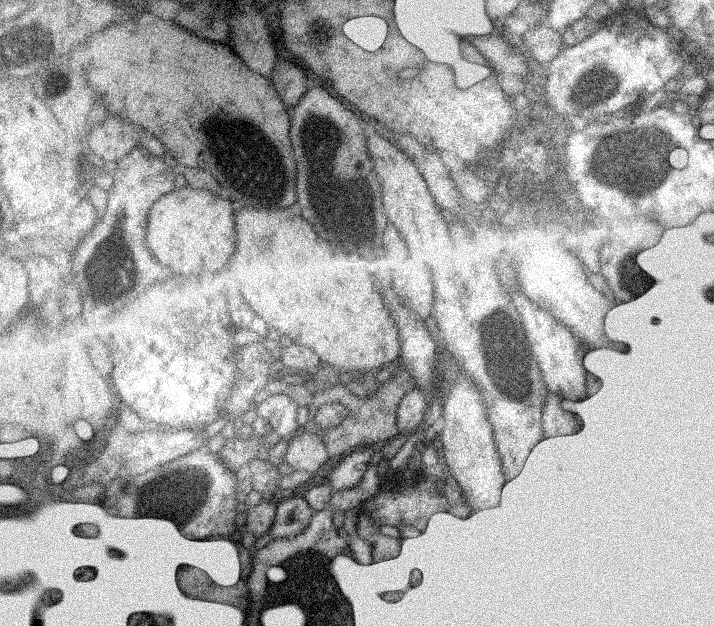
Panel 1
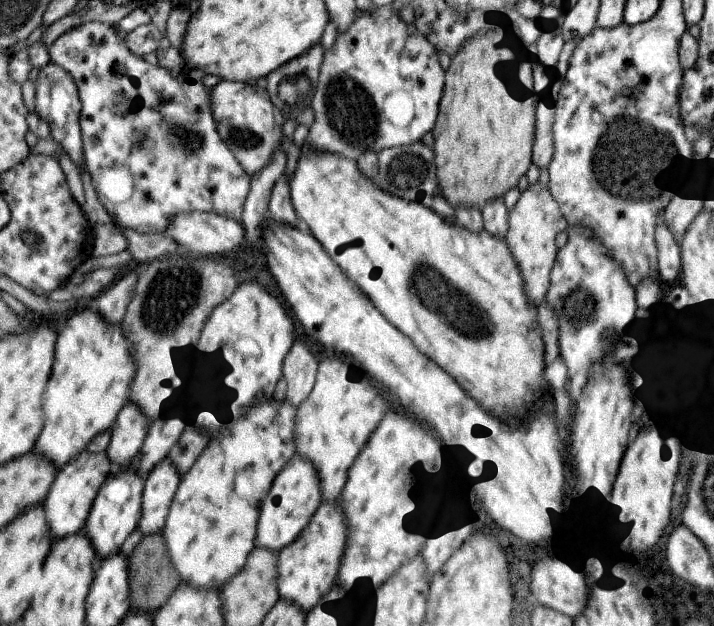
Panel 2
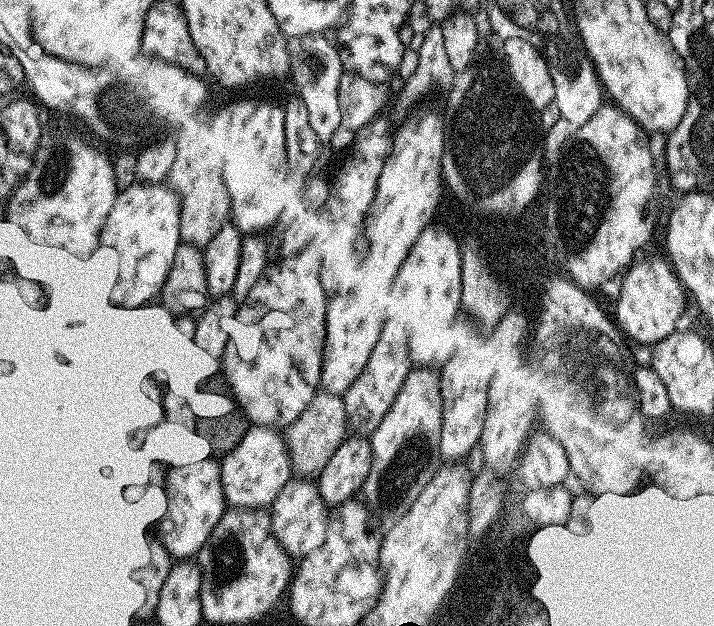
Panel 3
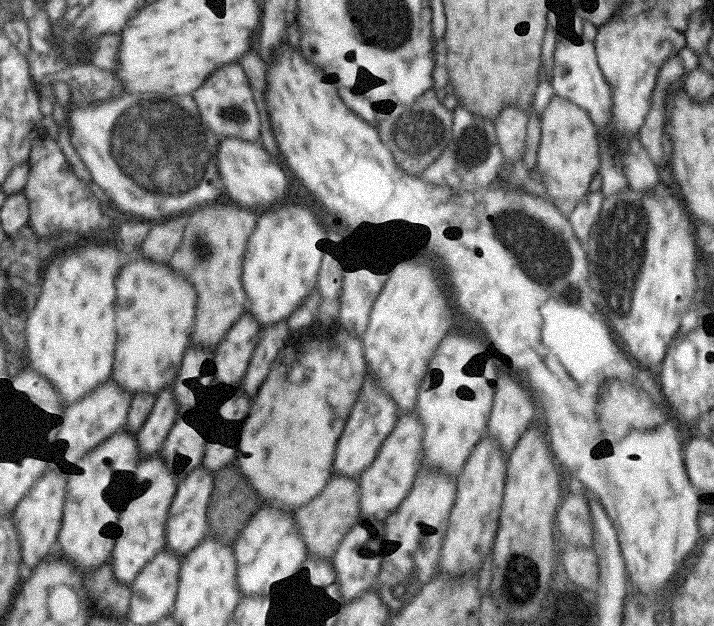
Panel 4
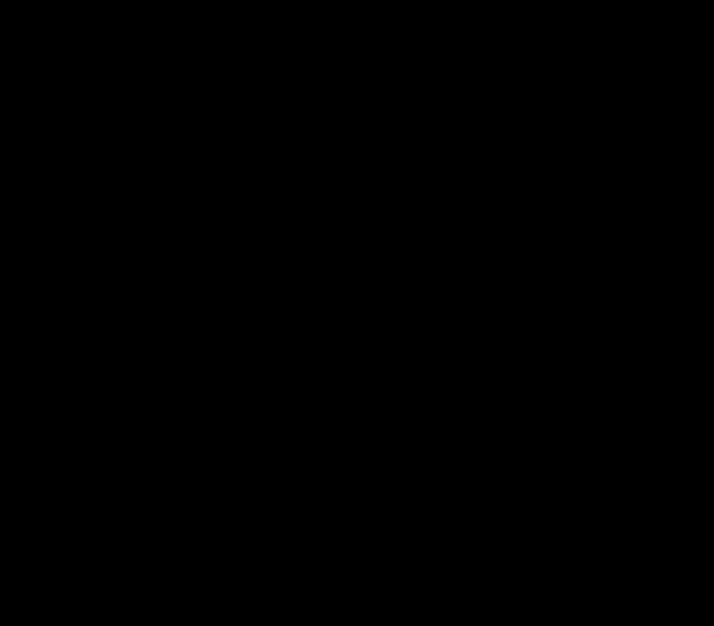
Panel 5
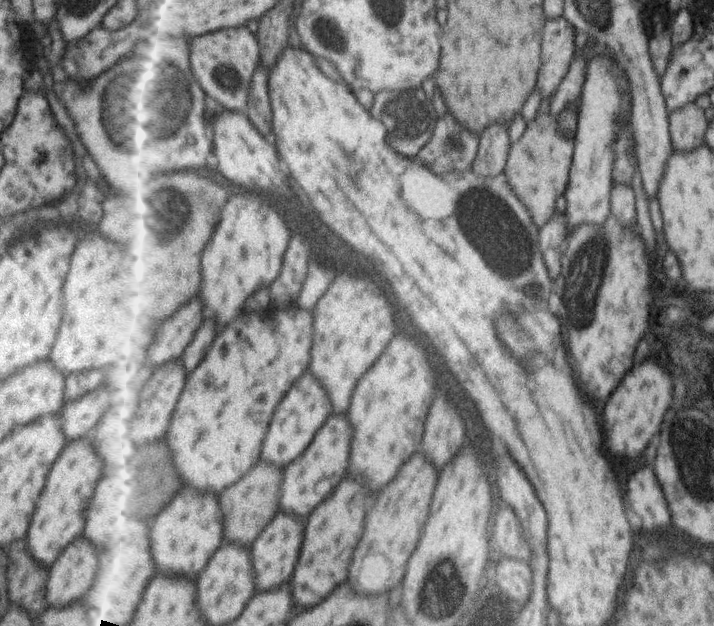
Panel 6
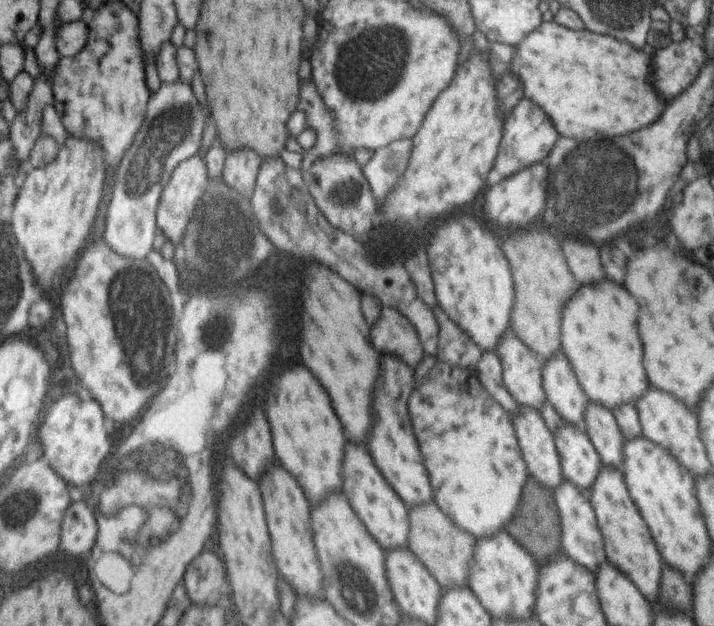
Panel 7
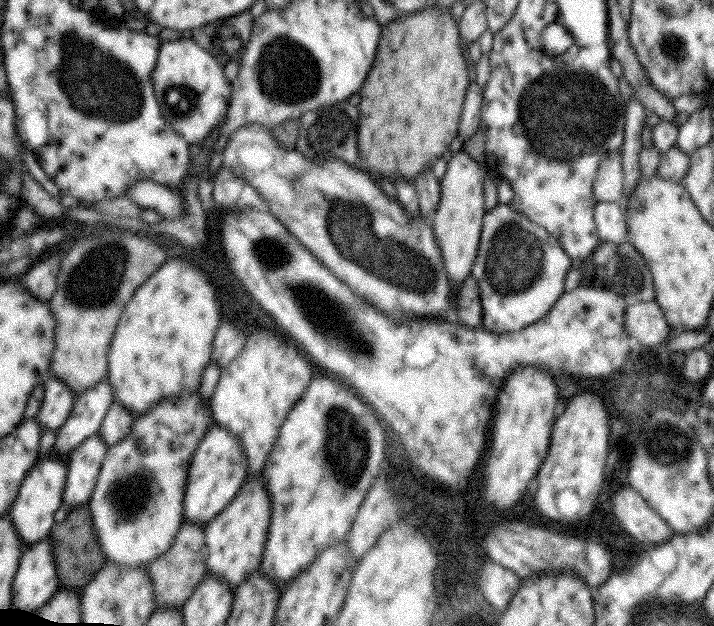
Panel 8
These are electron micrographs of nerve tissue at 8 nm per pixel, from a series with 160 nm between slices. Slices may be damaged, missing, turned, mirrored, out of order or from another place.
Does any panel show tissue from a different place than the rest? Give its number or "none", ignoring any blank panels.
1

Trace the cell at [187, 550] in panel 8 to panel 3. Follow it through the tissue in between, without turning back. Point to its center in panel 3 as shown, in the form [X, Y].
[313, 441]

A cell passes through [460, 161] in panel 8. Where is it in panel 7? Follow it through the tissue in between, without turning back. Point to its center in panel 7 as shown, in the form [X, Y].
[184, 190]

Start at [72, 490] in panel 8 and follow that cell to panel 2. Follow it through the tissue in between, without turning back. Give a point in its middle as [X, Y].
[162, 485]

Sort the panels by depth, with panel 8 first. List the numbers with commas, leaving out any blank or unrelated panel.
8, 2, 6, 4, 7, 3

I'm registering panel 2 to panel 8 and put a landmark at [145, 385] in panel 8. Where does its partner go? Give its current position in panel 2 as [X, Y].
[209, 431]

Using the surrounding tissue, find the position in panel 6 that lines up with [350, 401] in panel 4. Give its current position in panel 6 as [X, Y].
[301, 371]

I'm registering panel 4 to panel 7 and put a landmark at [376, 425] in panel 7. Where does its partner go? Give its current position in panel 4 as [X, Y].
[396, 369]

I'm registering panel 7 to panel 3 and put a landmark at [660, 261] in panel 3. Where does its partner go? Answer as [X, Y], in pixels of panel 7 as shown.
[59, 382]

